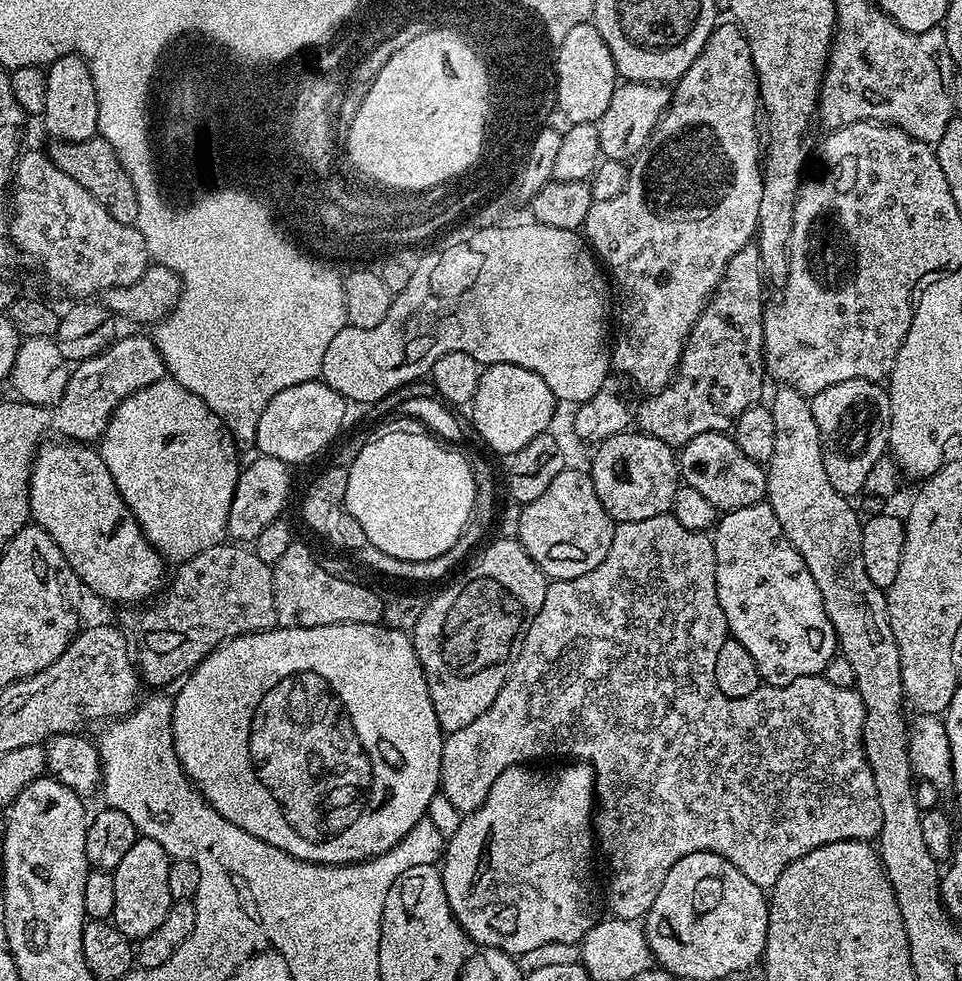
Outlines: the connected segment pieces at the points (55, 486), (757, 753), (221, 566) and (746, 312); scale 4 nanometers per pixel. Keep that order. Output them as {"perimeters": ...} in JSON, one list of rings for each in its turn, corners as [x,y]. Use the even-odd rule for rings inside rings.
{"perimeters":[[[[71,438],[56,439],[60,440],[45,439],[32,460],[32,474],[28,479],[26,497],[28,508],[32,511],[31,519],[42,530],[46,530],[50,538],[54,538],[58,550],[62,550],[74,574],[87,591],[89,588],[90,591],[97,592],[104,600],[134,602],[133,604],[139,603],[140,598],[148,600],[155,597],[160,588],[160,579],[164,576],[165,561],[144,537],[139,524],[126,518],[124,499],[114,486],[114,478],[110,478],[110,470],[106,470],[106,462],[102,462],[99,451],[87,443]]],[[[671,514],[642,518],[642,522],[617,523],[610,554],[606,554],[606,558],[602,558],[602,562],[594,566],[590,574],[549,583],[542,610],[538,610],[522,650],[508,671],[502,690],[498,690],[498,698],[494,698],[494,706],[490,706],[486,714],[474,718],[470,726],[462,726],[462,730],[445,735],[440,767],[442,796],[460,814],[467,814],[486,802],[486,794],[490,794],[490,786],[494,786],[498,774],[514,764],[540,762],[536,760],[543,756],[564,756],[560,758],[575,758],[591,764],[596,773],[595,795],[599,807],[600,804],[604,807],[601,812],[599,809],[595,813],[594,836],[599,851],[601,848],[608,855],[608,868],[613,872],[608,880],[608,900],[612,903],[611,915],[618,920],[639,921],[647,916],[650,906],[654,906],[654,898],[658,898],[658,890],[662,890],[662,882],[666,882],[666,874],[670,874],[670,866],[686,858],[686,854],[718,854],[726,858],[726,862],[738,866],[738,870],[742,870],[750,882],[768,890],[778,882],[788,866],[812,850],[843,840],[875,841],[884,822],[878,790],[874,786],[874,774],[864,757],[865,707],[860,693],[855,687],[830,686],[823,675],[818,675],[798,678],[786,688],[769,687],[768,700],[730,698],[722,694],[722,690],[718,690],[718,682],[714,682],[714,662],[728,635],[726,614],[718,602],[716,589],[716,545],[713,537],[708,532],[688,530]]],[[[221,542],[202,550],[202,554],[192,556],[177,568],[180,569],[172,585],[166,590],[164,588],[159,599],[148,604],[149,608],[137,607],[137,612],[128,612],[118,620],[118,627],[126,638],[132,659],[139,669],[138,675],[145,685],[175,685],[228,640],[246,632],[265,632],[268,628],[277,627],[273,565],[262,562],[251,547],[240,542]]],[[[749,242],[730,258],[716,291],[708,297],[692,333],[688,336],[680,355],[680,364],[676,367],[676,375],[665,387],[645,395],[644,401],[634,408],[634,420],[639,431],[658,438],[673,446],[683,446],[690,443],[698,434],[707,432],[727,433],[736,423],[736,419],[754,404],[761,403],[760,391],[766,381],[766,369],[762,363],[764,350],[764,316],[760,298],[764,294],[766,273],[760,257],[760,245]]]]}

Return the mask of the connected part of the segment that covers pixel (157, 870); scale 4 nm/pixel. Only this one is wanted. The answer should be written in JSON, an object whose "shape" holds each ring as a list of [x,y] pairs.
{"shape":[[[137,838],[134,846],[122,857],[122,862],[112,872],[114,878],[114,914],[111,923],[129,940],[138,942],[151,934],[166,918],[173,898],[170,894],[170,866],[168,852],[158,842]]]}

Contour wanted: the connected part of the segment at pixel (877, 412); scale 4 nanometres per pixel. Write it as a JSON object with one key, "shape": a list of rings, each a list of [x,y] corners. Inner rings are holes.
{"shape":[[[871,380],[838,382],[838,386],[830,386],[811,397],[810,403],[830,486],[849,498],[855,497],[855,492],[863,493],[872,467],[888,452],[892,407],[887,391]]]}

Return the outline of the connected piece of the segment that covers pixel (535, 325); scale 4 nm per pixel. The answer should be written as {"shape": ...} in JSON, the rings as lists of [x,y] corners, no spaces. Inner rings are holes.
{"shape":[[[535,222],[527,223],[516,224],[513,228],[500,228],[500,226],[484,228],[480,232],[471,233],[463,240],[449,242],[450,244],[438,249],[437,252],[426,253],[417,264],[414,264],[410,282],[406,282],[406,288],[393,295],[390,310],[386,310],[386,318],[382,318],[382,322],[378,322],[378,326],[373,328],[349,327],[347,331],[339,332],[330,342],[330,346],[326,346],[326,358],[322,358],[322,370],[320,371],[324,383],[329,384],[337,394],[343,396],[345,401],[352,403],[353,400],[356,404],[370,406],[402,386],[417,383],[421,379],[419,376],[427,377],[431,373],[434,362],[438,358],[442,358],[442,354],[461,352],[470,354],[470,358],[474,358],[482,366],[513,364],[538,374],[538,378],[542,378],[546,382],[546,386],[550,386],[557,401],[568,406],[579,406],[601,392],[607,385],[604,383],[607,382],[608,372],[610,373],[612,368],[610,336],[608,340],[608,315],[611,312],[613,315],[614,308],[613,305],[612,308],[608,305],[609,281],[606,279],[597,257],[590,251],[589,245],[582,239],[579,231],[571,228],[555,228]]]}

